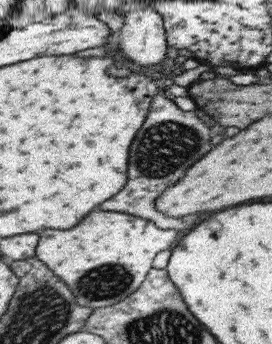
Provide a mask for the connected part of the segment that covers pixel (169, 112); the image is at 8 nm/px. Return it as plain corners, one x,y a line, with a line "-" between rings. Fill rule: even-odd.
165,92
154,97
150,116
138,132
138,140
134,140
134,148
130,152
130,184
106,204
100,206
100,210
108,212
126,212
134,216
154,221
160,228
176,230
192,230
196,224
206,220
206,214
194,214
184,218
172,218
166,216
157,208
158,194
162,194
166,188
174,186
181,178
184,178
186,170
196,164
200,158
204,158
212,150
212,132
202,122
202,118
196,116
194,111
180,110
172,97

